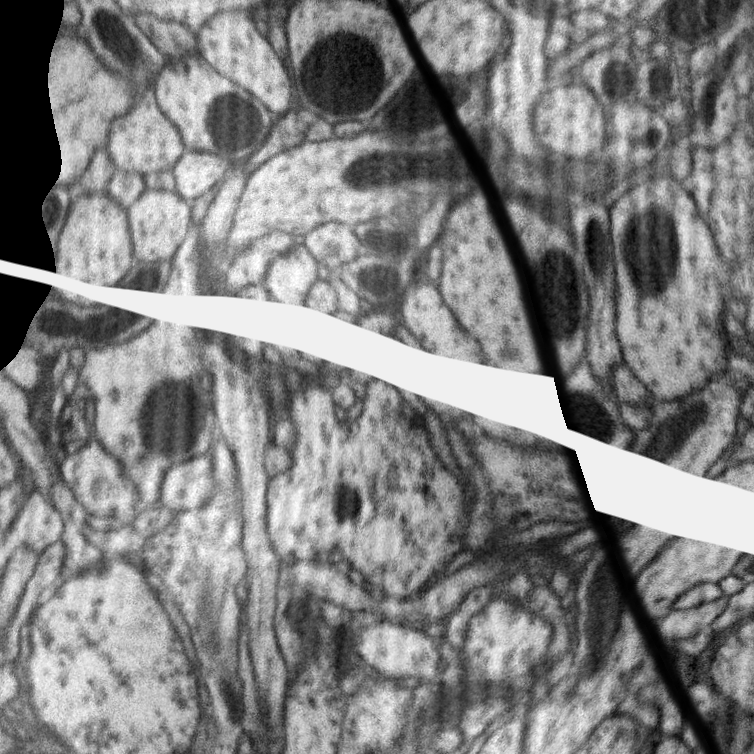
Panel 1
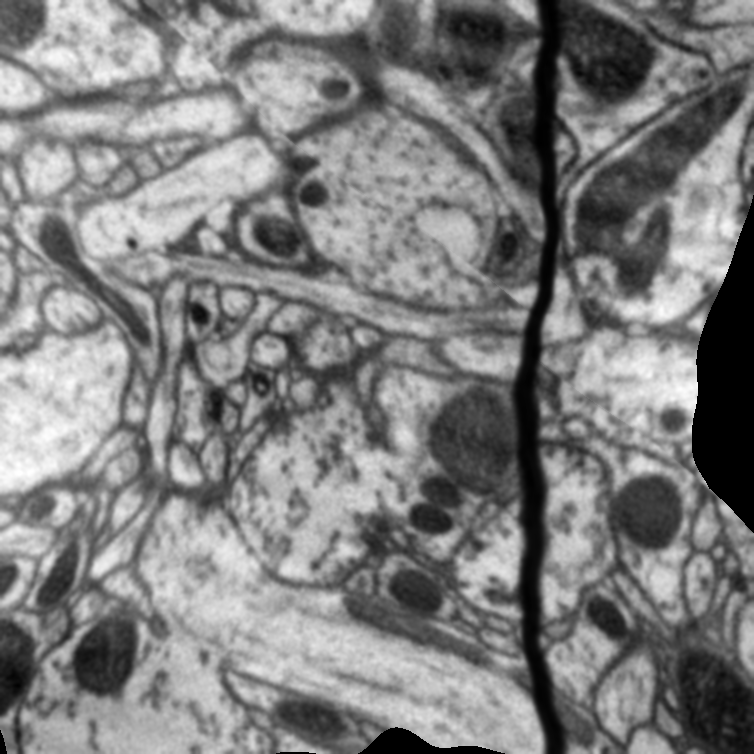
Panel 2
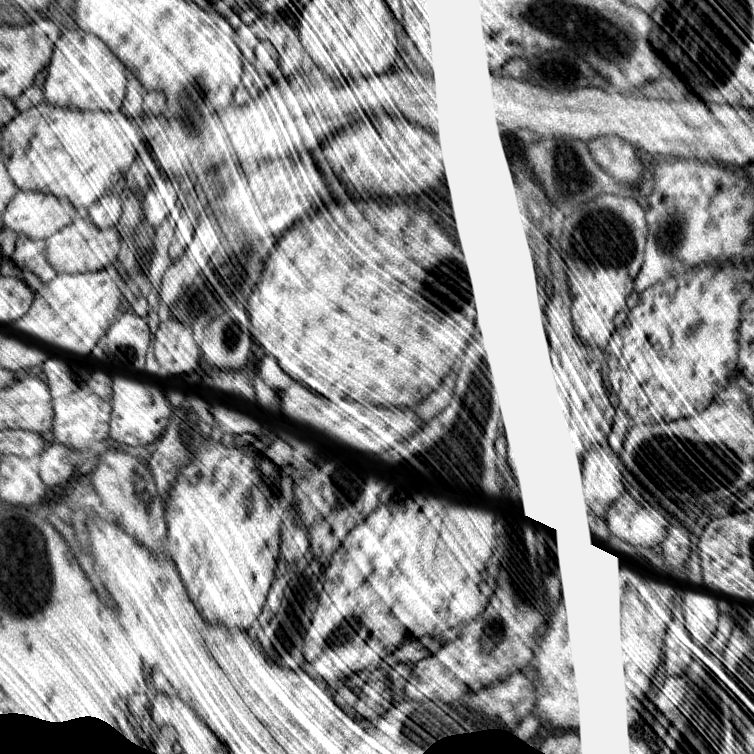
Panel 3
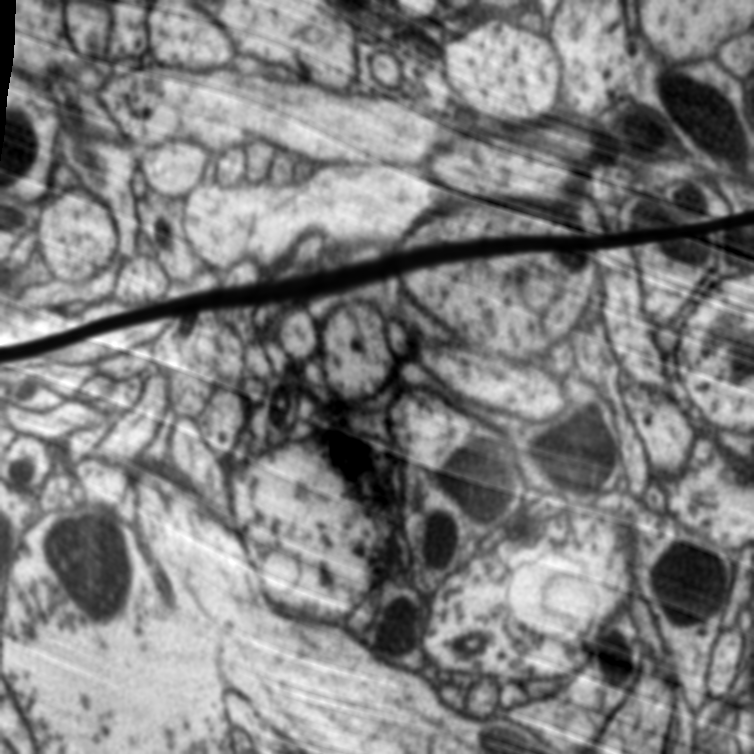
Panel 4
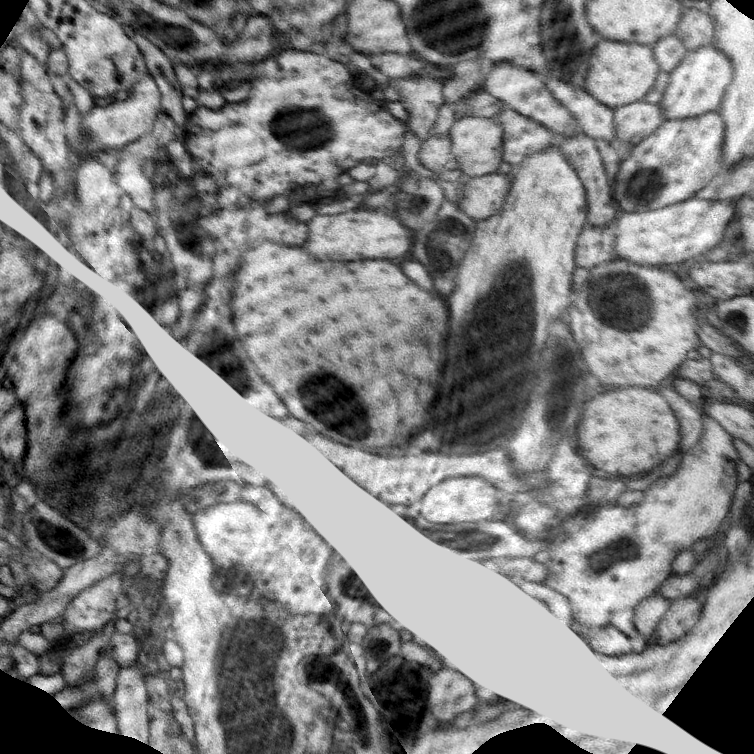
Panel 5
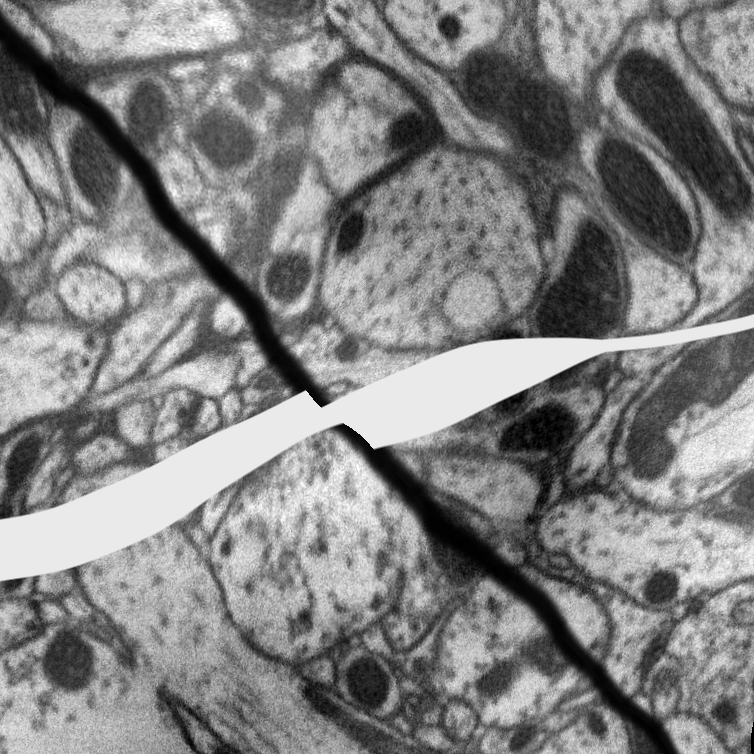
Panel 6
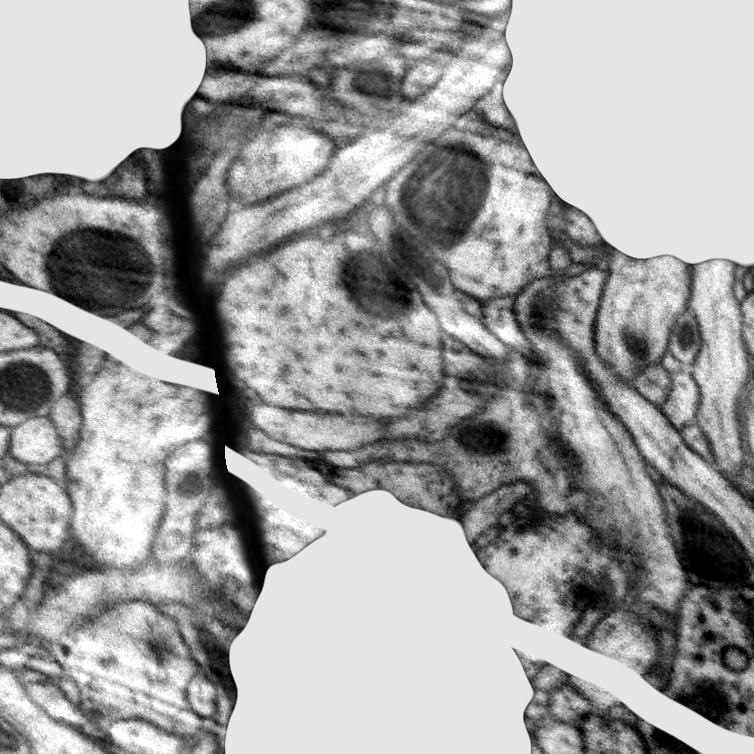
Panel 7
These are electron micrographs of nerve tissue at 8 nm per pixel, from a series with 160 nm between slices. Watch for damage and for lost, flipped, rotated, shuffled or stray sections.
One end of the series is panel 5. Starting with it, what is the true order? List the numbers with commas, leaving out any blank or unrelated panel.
5, 1, 7, 3, 4, 2, 6

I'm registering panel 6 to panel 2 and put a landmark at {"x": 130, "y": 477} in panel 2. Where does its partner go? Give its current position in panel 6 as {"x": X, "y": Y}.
{"x": 81, "y": 446}

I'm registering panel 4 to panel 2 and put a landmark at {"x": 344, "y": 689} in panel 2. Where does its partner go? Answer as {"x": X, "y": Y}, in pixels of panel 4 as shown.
{"x": 309, "y": 729}

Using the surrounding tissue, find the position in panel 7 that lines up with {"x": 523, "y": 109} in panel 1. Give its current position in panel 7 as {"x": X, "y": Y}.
{"x": 241, "y": 168}

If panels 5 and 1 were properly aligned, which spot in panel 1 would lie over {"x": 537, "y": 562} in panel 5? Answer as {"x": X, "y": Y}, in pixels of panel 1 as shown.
{"x": 617, "y": 2}

